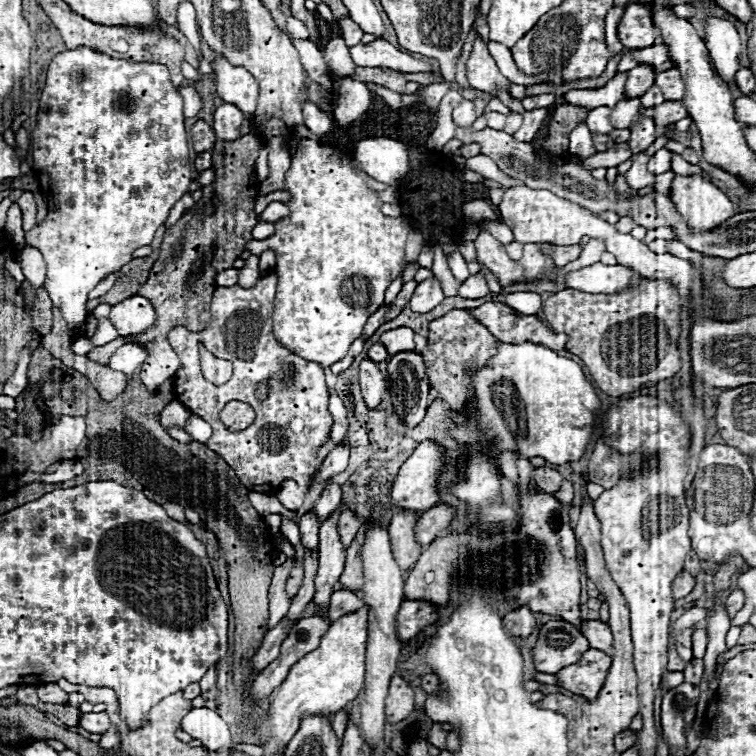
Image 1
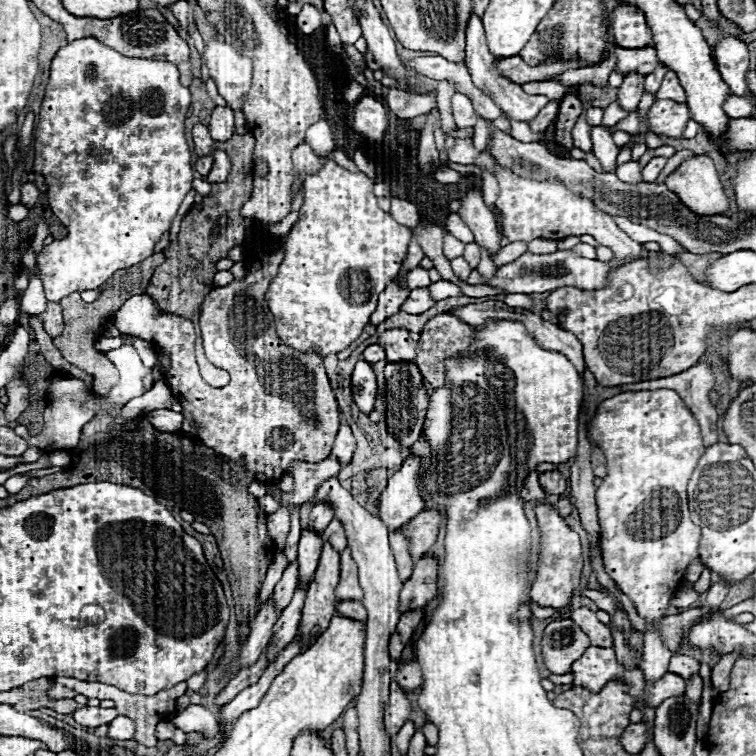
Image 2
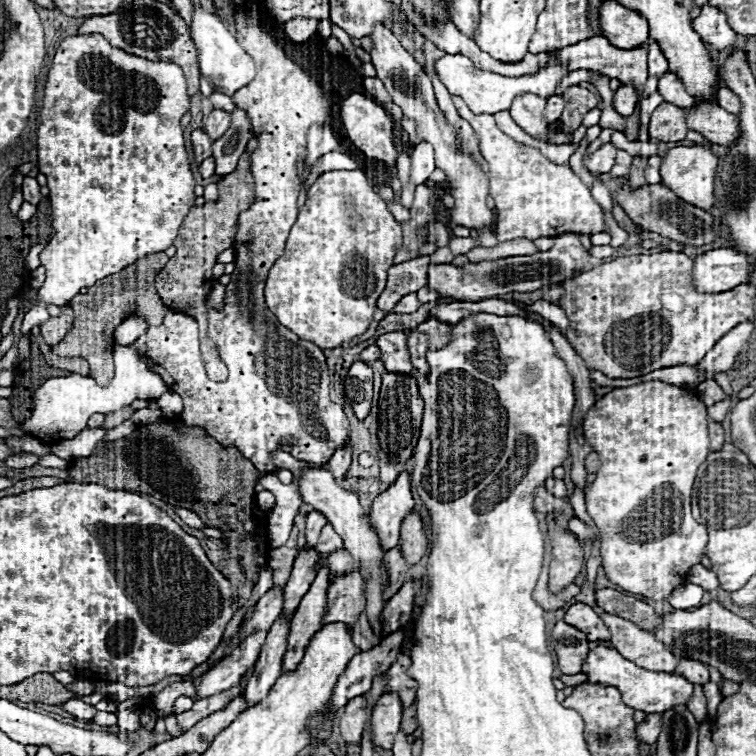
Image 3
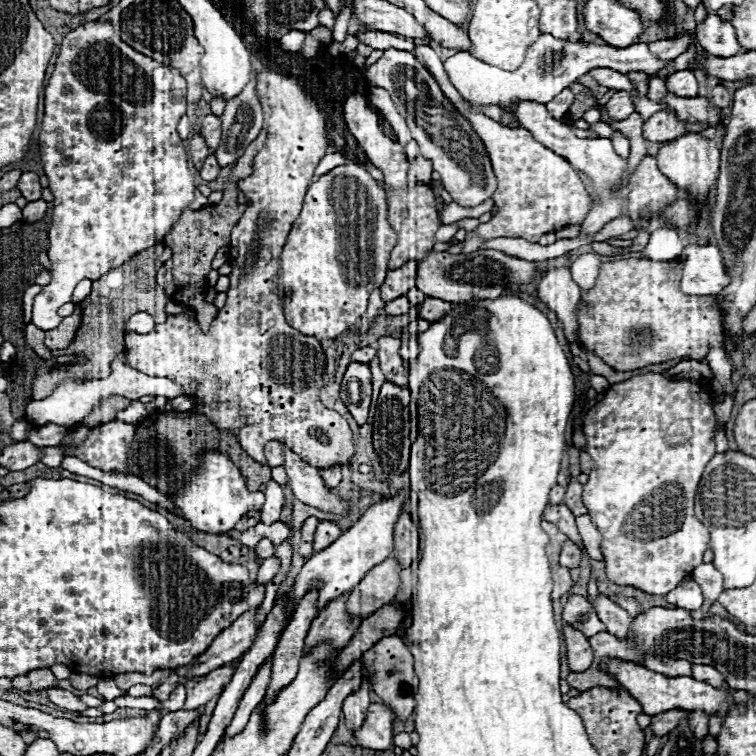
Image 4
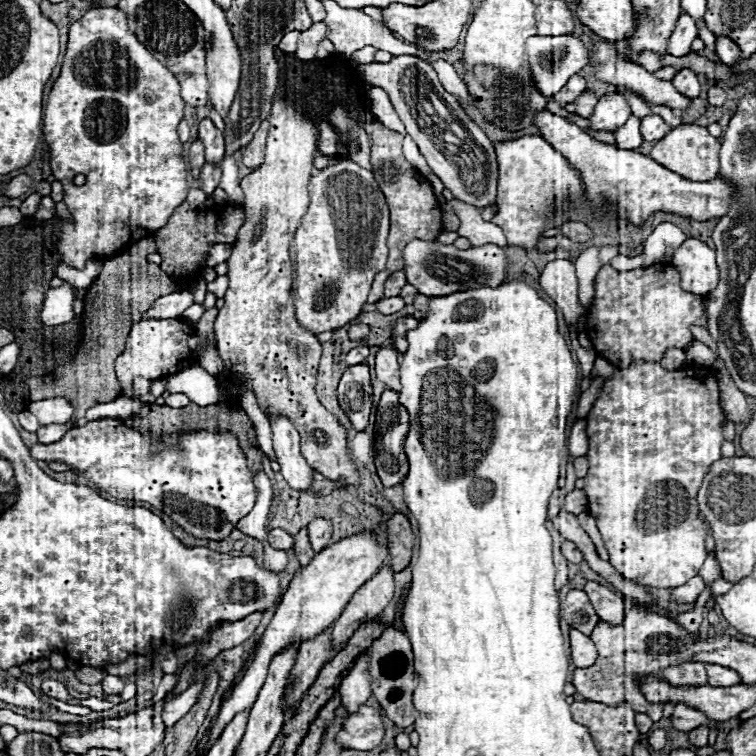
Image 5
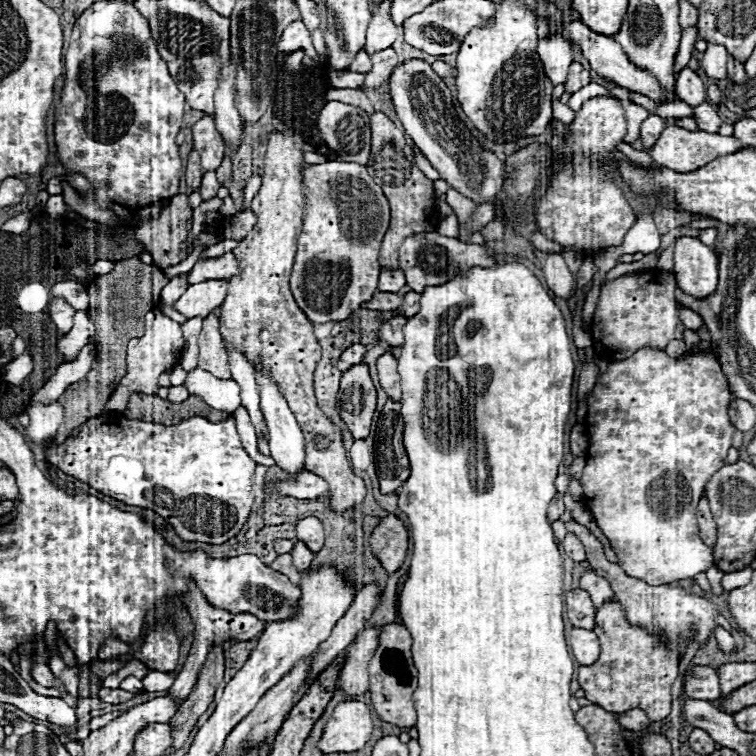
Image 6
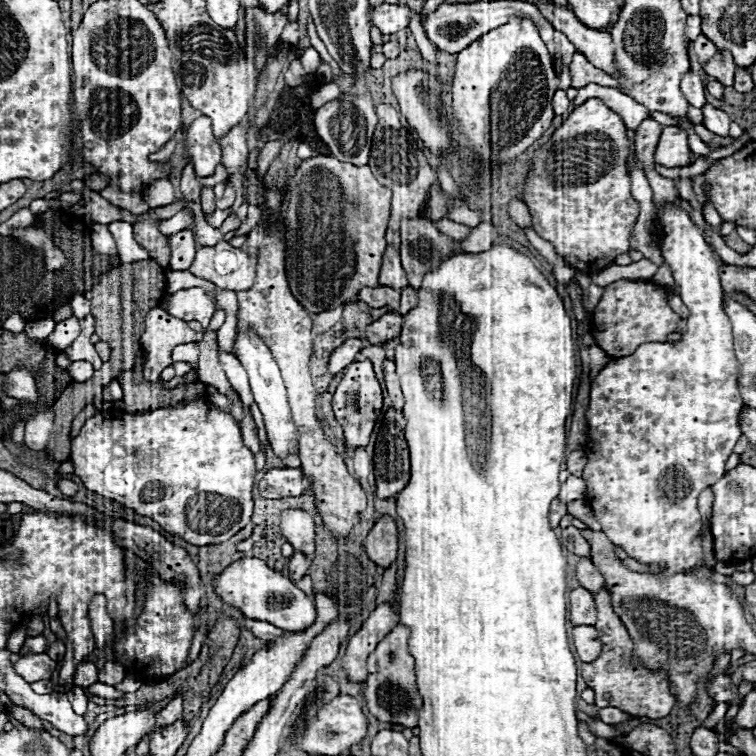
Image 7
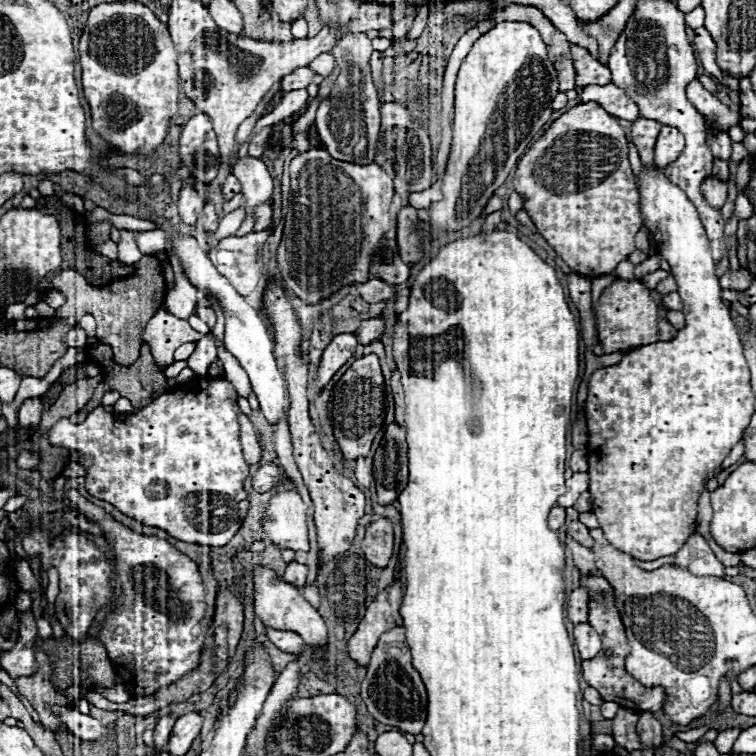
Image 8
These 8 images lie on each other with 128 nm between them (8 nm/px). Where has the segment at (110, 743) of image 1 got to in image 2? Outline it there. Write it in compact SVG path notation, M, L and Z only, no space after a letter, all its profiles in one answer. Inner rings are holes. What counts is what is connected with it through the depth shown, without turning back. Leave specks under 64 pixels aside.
M116 716L112 722L110 722L110 728L108 728L108 736L114 738L114 740L132 740L136 728L134 728L134 722L126 716Z

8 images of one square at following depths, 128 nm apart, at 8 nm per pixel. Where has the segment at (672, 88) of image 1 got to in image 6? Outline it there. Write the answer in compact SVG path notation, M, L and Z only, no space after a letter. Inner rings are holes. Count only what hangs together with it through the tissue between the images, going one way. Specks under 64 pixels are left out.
M688 66L682 68L676 76L676 96L694 108L706 100L706 88L704 88L700 76L694 70L690 70Z

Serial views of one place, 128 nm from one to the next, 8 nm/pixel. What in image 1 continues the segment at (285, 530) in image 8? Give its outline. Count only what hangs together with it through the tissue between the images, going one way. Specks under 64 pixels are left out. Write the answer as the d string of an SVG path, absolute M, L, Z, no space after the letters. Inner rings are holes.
M344 510L344 512L340 514L340 518L338 518L340 542L342 542L344 546L348 546L348 544L354 540L354 536L358 534L358 528L360 528L360 518L358 518L354 512Z

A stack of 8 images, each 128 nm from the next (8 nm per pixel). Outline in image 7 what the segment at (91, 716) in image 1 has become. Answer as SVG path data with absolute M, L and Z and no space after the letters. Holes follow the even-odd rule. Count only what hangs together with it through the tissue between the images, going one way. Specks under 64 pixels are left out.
M26 654L26 656L20 656L12 668L26 682L38 682L38 680L52 678L56 670L56 662L50 660L48 654Z

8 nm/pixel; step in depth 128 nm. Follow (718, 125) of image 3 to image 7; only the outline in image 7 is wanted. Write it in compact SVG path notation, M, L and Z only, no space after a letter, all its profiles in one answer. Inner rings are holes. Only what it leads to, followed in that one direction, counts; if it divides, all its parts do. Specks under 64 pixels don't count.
M538 2L538 8L544 14L544 18L556 30L564 32L568 40L576 46L576 50L582 52L596 68L602 68L604 72L616 76L614 42L610 34L584 26L576 16L572 16L572 10L568 10L566 6L554 2Z

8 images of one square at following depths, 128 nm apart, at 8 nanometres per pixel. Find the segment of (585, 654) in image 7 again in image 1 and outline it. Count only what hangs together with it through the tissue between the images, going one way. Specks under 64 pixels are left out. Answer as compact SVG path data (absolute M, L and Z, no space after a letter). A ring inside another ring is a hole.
M546 622L540 628L538 642L534 646L534 666L538 672L556 674L562 668L576 664L588 648L588 640L570 622Z

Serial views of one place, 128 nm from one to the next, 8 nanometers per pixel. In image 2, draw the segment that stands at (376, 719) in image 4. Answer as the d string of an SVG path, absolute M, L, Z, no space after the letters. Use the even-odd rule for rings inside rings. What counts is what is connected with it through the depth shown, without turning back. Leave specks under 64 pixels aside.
M392 682L390 700L388 700L388 706L384 710L384 726L386 726L388 736L398 734L398 730L408 720L408 716L410 716L410 700L402 692L402 688L398 688L398 684Z

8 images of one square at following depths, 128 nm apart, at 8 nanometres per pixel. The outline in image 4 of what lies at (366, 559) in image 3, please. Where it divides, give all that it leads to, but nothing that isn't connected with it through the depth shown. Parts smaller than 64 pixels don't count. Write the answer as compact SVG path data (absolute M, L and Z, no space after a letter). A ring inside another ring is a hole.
M284 444L284 468L288 474L288 488L294 492L296 500L320 508L324 512L346 512L348 502L330 494L330 490L324 486L324 480L320 478L320 470L306 464L296 452L292 452Z

